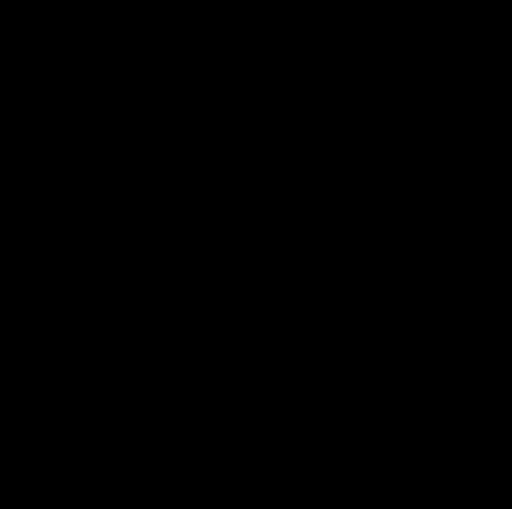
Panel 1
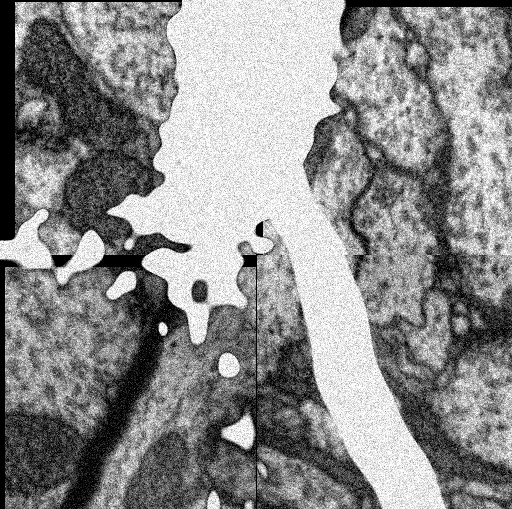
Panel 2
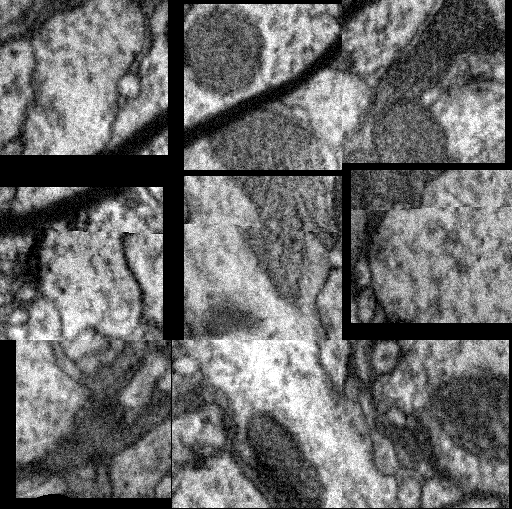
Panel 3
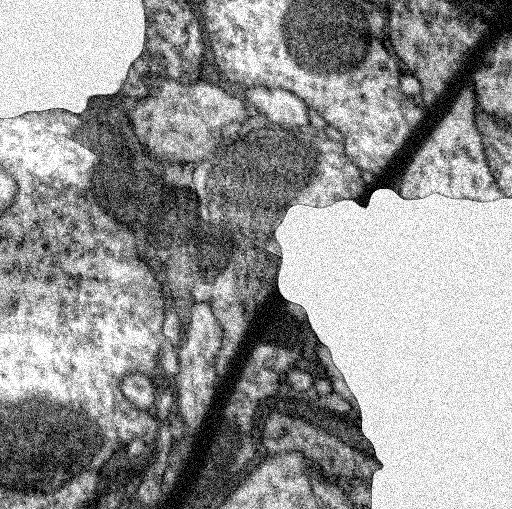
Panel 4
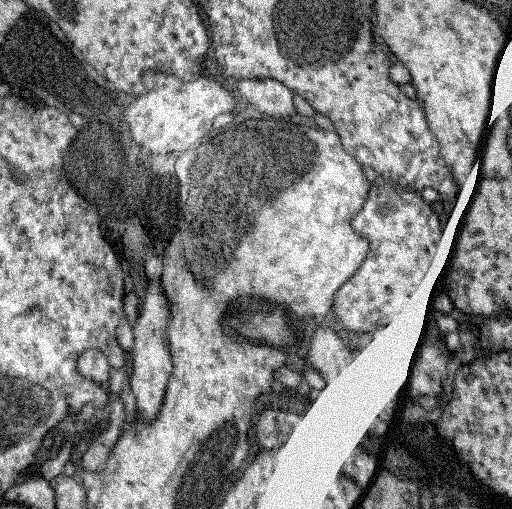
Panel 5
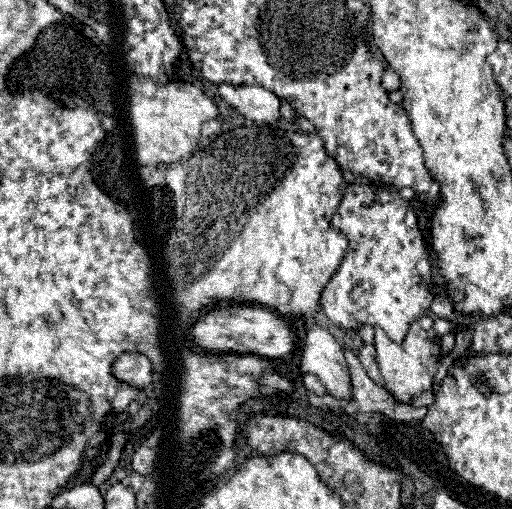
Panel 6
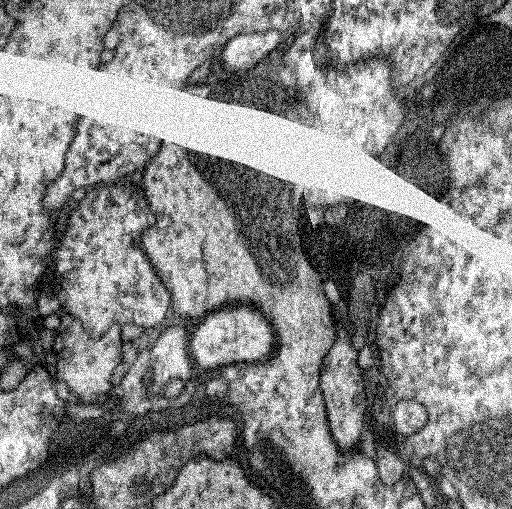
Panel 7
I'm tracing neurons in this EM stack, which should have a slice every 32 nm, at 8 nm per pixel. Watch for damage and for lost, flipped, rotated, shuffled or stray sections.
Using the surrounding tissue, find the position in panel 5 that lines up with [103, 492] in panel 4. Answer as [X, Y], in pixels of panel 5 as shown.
[46, 457]

